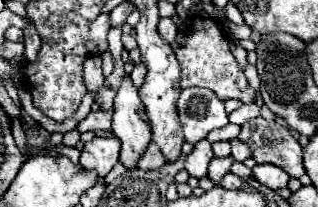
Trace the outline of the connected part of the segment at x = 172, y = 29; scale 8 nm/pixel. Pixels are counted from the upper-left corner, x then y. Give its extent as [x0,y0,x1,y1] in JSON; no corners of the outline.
[158,19,176,43]

